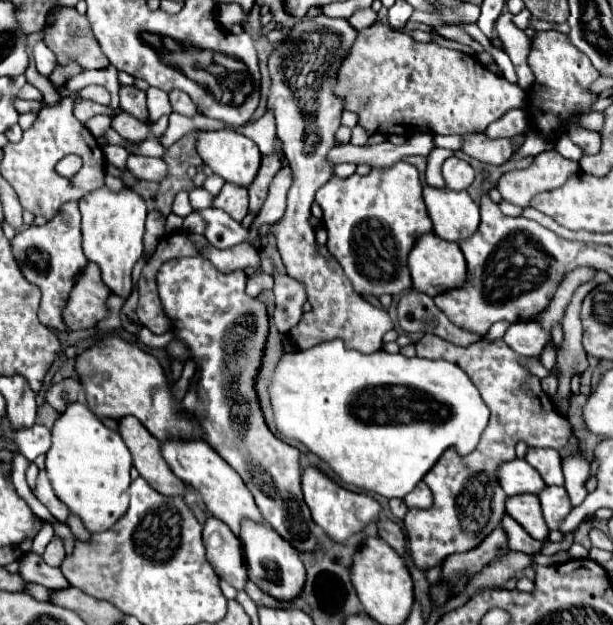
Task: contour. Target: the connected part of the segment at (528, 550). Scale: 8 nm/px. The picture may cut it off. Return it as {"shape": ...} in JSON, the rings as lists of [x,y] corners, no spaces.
{"shape":[[[504,516],[502,528],[506,530],[506,536],[508,536],[508,542],[510,542],[510,550],[534,556],[534,554],[540,554],[540,550],[544,548],[544,542],[538,542],[538,540],[526,536],[526,530],[518,528],[518,524],[514,524],[514,520],[510,520],[510,516]]]}

